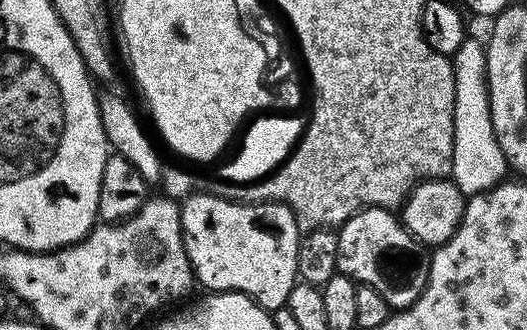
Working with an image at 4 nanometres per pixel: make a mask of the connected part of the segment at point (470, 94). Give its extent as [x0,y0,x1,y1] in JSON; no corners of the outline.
[451,38,507,197]

